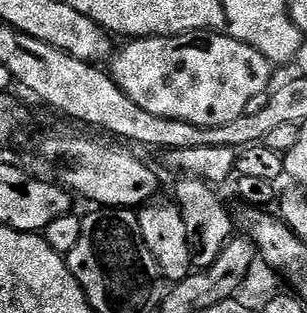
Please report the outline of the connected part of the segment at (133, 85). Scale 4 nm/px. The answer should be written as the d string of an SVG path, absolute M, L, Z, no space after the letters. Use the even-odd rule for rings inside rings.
M174 34L168 38L137 38L122 44L124 46L114 51L109 62L111 78L125 92L125 96L129 96L129 100L141 104L141 108L145 108L145 112L153 112L153 116L185 120L198 126L229 124L245 114L245 104L249 104L251 97L268 93L272 85L272 63L249 44L224 34Z

